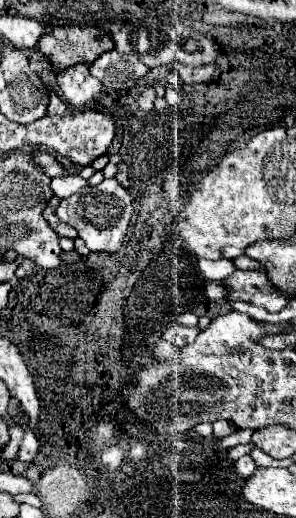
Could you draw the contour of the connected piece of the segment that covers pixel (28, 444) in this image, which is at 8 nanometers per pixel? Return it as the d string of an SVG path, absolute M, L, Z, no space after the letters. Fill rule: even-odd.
M28 428L24 432L26 434L24 434L24 440L20 444L20 452L18 452L18 458L16 460L30 462L30 460L34 460L36 452L38 452L38 444L36 444L36 436L32 436L32 432L28 432Z

